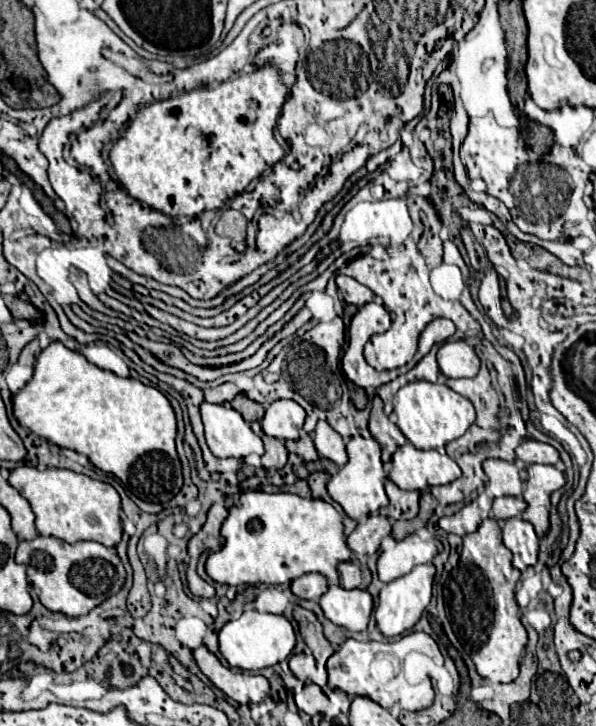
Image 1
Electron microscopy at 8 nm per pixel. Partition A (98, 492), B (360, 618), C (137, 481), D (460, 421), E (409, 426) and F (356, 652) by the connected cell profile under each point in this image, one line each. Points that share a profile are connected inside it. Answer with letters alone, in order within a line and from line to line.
A
B
C
D E
F

